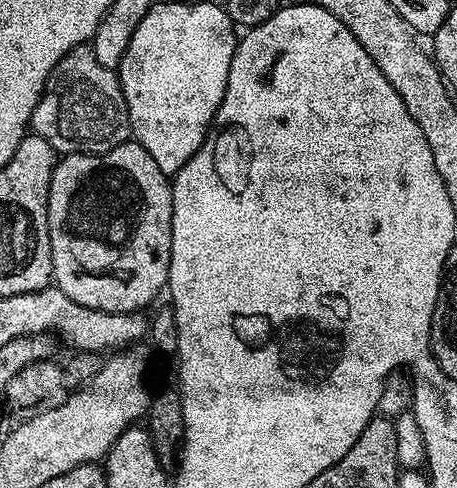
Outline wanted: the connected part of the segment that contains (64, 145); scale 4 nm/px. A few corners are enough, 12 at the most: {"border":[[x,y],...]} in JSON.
{"border":[[92,46],[49,74],[31,131],[62,156],[130,142],[118,72]]}

